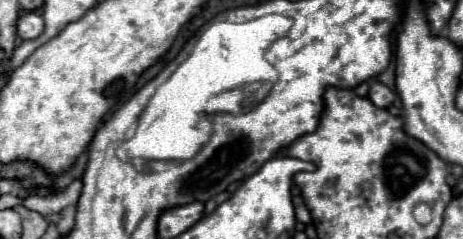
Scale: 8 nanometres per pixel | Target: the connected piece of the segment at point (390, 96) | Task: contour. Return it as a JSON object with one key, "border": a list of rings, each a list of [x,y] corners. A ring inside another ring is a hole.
{"border":[[[373,81],[371,83],[371,89],[369,89],[369,99],[377,105],[377,107],[389,107],[395,99],[395,93],[383,85],[381,81]]]}

